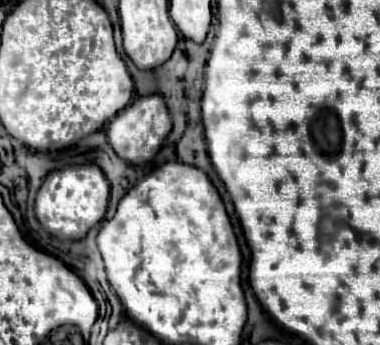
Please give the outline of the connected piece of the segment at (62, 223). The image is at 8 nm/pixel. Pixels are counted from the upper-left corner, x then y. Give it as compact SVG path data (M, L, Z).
M97 164L69 166L63 170L53 170L43 180L35 198L35 216L39 224L57 238L83 238L97 222L103 220L107 212L110 196L109 182Z

